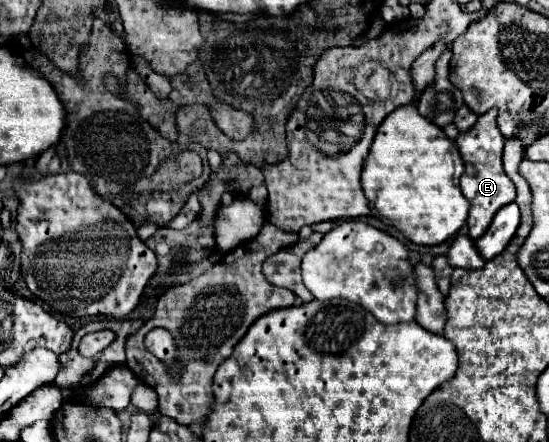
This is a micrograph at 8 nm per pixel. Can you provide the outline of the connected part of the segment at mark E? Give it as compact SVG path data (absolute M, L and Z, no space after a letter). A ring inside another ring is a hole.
M497 109L483 113L479 117L479 121L473 125L473 129L459 133L457 139L455 139L459 151L465 159L465 173L461 177L461 191L471 203L467 225L469 225L469 235L473 239L479 239L487 231L493 215L503 205L507 205L515 199L515 185L503 171L503 161L501 161L503 141L505 139L501 135L499 127L497 127Z

